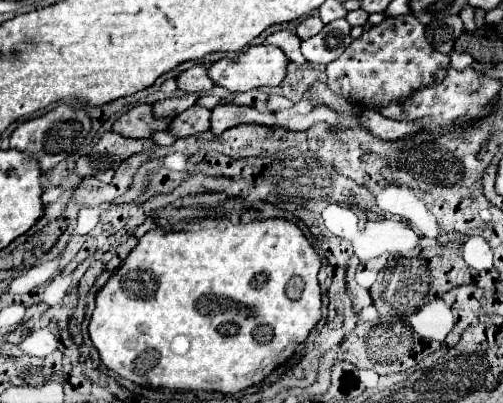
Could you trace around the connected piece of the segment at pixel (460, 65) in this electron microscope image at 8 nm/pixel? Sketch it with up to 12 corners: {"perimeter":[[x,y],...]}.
{"perimeter":[[451,51],[451,67],[461,71],[473,63],[467,53]]}

